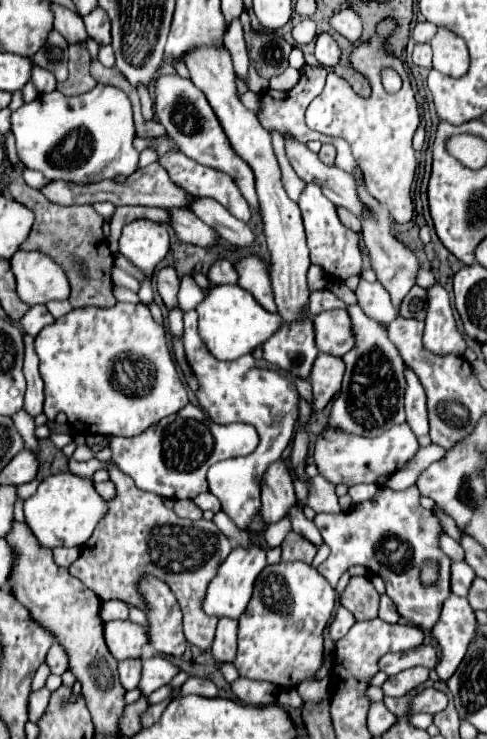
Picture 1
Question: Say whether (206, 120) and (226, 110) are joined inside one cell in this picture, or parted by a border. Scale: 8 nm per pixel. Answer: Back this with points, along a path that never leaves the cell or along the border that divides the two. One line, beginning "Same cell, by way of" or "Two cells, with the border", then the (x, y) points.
Two cells, with the border (190, 79), (209, 101), (235, 152), (250, 166), (254, 174), (255, 185)

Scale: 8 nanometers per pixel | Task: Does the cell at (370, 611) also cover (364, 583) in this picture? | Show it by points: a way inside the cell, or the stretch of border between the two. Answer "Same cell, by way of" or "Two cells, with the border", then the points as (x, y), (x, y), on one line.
Same cell, by way of (363, 597)

